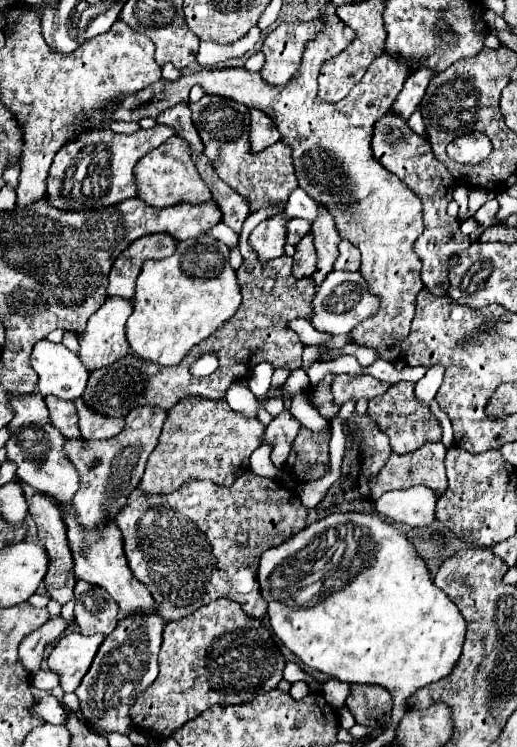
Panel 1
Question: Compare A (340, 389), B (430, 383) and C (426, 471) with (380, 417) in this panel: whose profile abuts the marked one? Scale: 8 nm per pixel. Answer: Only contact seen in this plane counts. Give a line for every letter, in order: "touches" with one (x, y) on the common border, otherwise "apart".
A: touches (382, 393)
B: touches (418, 397)
C: touches (417, 448)

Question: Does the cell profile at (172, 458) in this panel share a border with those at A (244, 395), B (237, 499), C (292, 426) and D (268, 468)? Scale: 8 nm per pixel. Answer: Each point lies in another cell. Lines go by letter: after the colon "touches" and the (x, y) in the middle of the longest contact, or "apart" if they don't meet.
A: touches (237, 411)
B: touches (190, 479)
C: touches (261, 435)
D: touches (251, 454)

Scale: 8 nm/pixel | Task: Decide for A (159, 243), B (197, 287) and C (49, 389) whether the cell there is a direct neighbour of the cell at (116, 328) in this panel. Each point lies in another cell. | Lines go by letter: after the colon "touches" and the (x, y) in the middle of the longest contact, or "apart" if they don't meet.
A: touches (119, 297)
B: touches (125, 326)
C: touches (83, 362)

